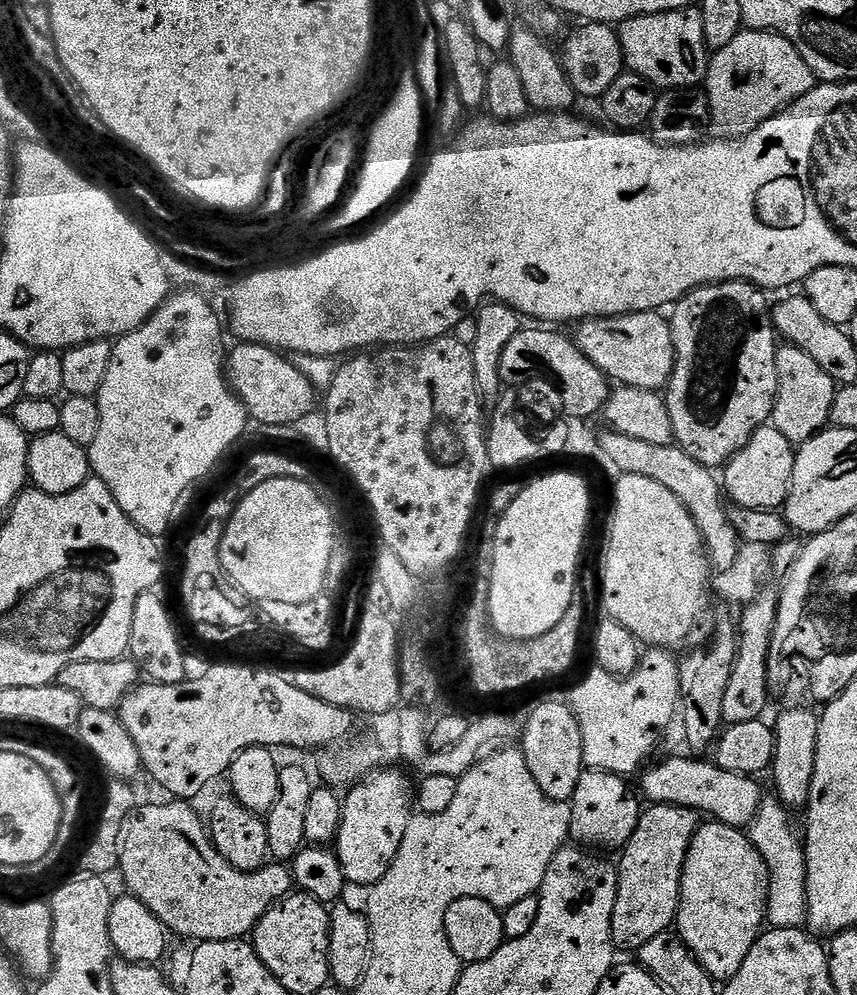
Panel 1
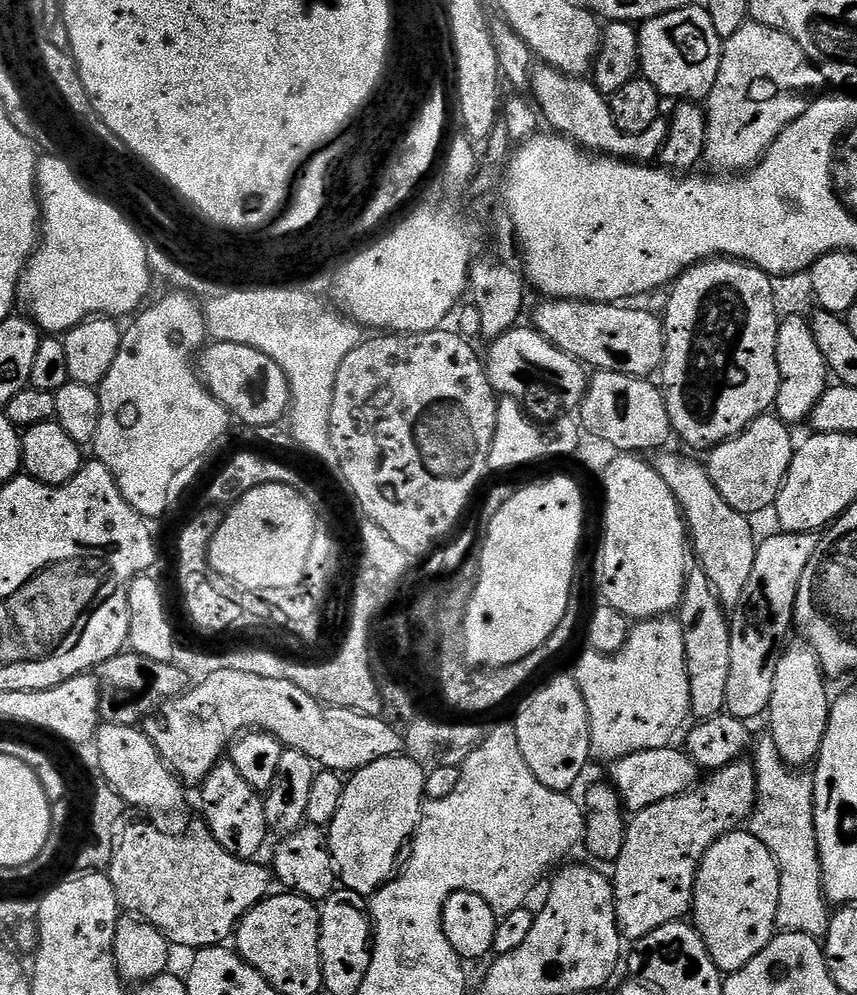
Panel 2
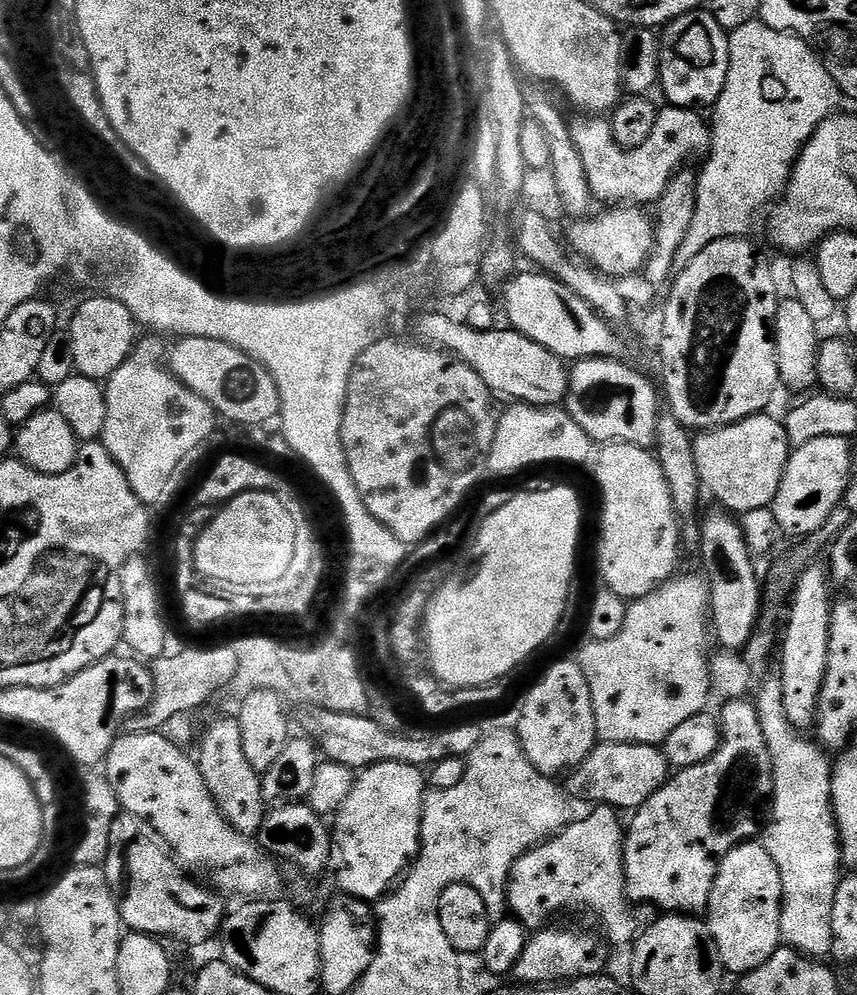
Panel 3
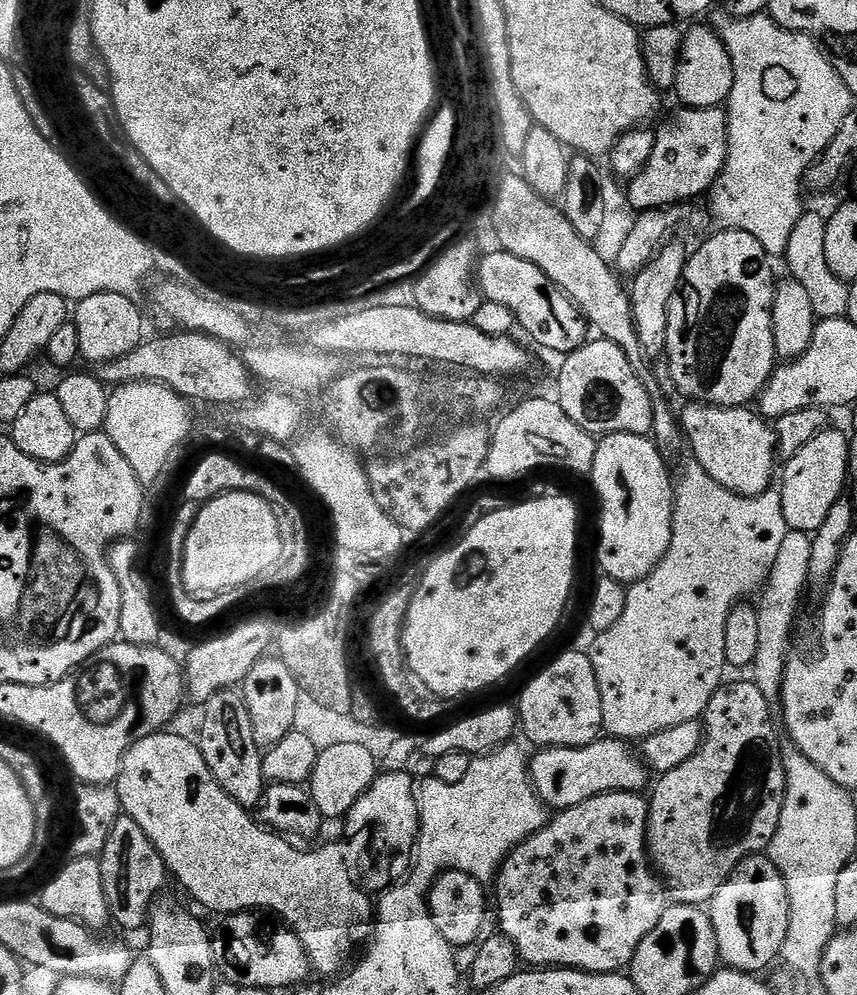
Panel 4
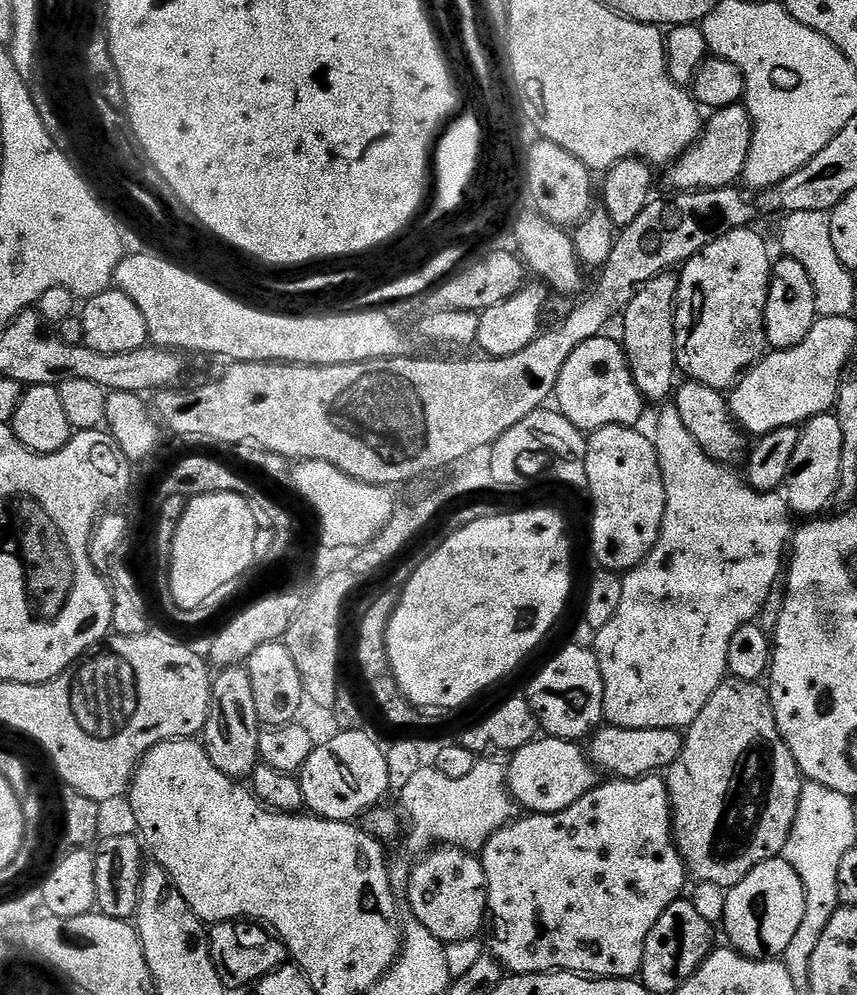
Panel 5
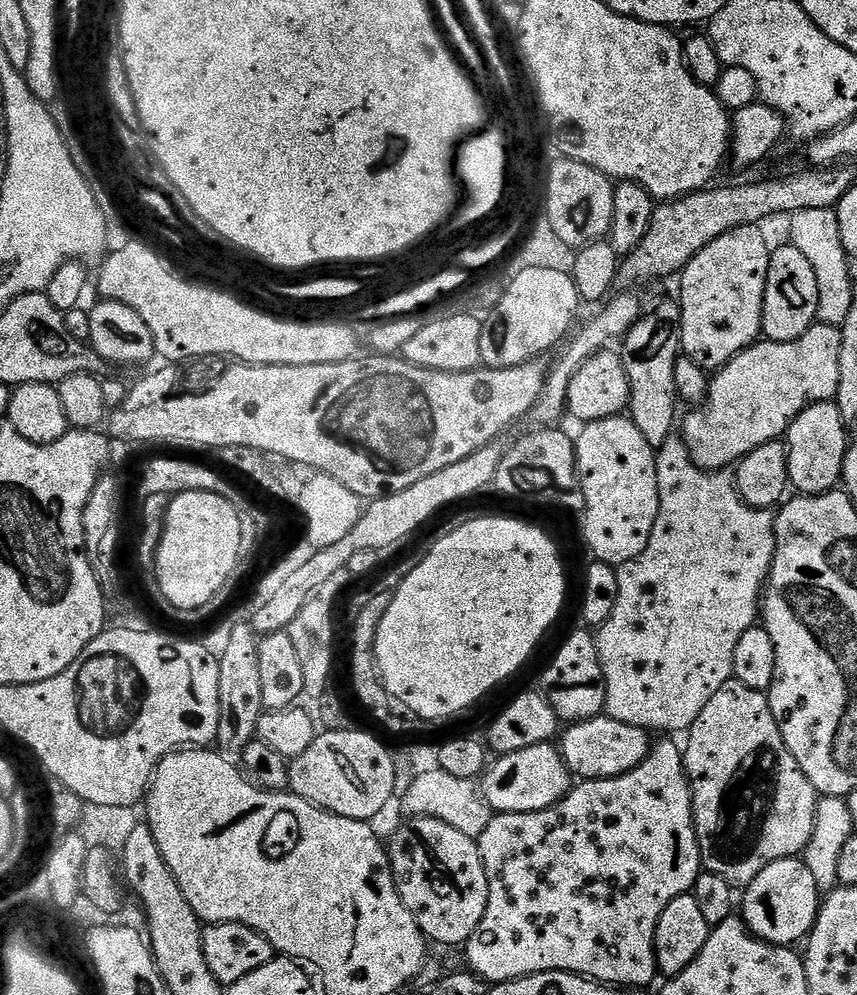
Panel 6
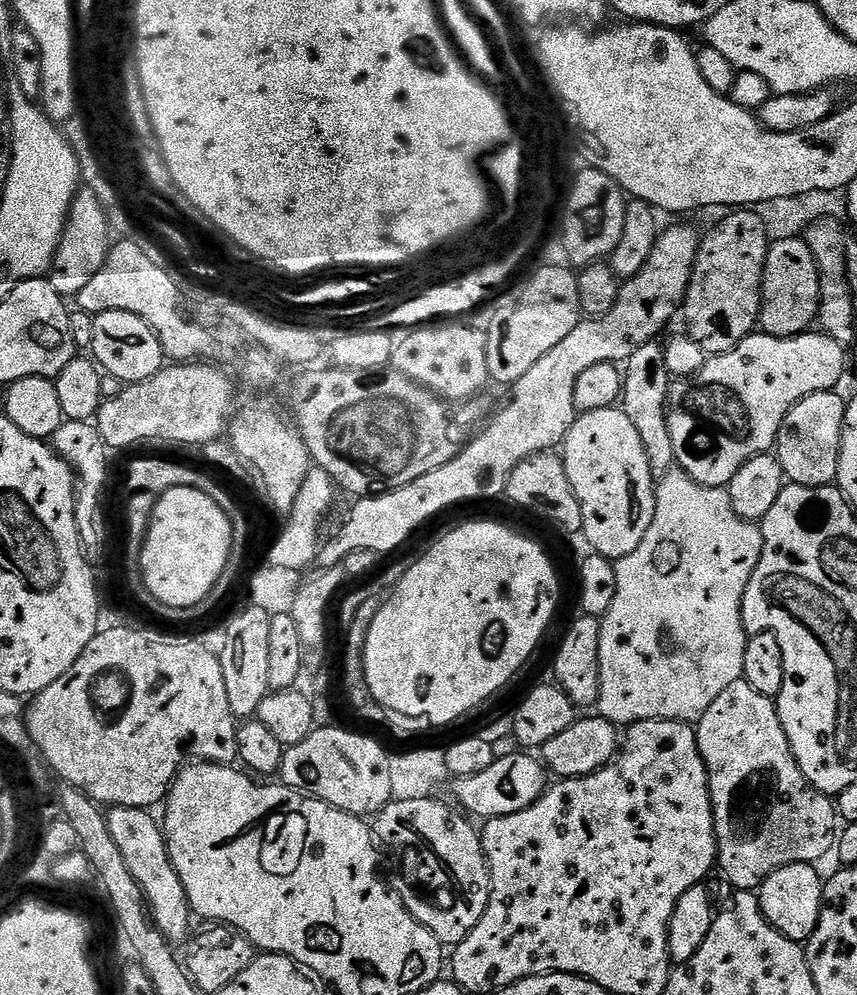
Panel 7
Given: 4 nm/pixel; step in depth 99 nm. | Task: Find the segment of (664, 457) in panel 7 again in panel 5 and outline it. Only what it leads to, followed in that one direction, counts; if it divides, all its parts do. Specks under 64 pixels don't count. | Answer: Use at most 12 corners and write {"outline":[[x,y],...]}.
{"outline":[[679,275],[640,286],[622,317],[645,401],[677,387]]}

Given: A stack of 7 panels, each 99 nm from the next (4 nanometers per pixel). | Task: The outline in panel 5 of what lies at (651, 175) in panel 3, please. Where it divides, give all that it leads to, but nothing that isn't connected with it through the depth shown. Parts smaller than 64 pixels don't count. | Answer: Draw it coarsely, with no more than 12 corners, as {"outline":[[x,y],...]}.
{"outline":[[743,103],[715,109],[667,169],[673,193],[743,177],[752,122]]}

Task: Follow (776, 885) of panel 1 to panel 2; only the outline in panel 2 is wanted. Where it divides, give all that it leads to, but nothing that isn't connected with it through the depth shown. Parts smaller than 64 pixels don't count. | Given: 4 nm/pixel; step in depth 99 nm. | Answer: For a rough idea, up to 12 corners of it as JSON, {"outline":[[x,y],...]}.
{"outline":[[755,741],[746,828],[774,854],[780,932],[823,937],[813,777]]}

